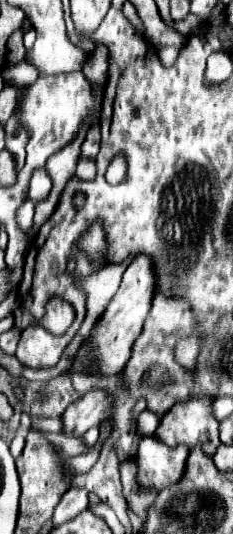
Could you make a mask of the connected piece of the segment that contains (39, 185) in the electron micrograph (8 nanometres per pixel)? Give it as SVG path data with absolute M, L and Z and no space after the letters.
M35 169L31 175L31 185L29 185L29 199L31 201L43 201L51 191L51 179L45 169Z

